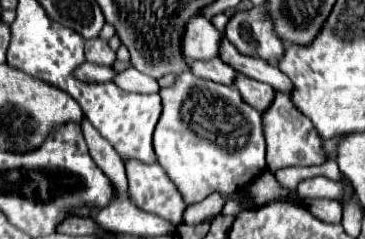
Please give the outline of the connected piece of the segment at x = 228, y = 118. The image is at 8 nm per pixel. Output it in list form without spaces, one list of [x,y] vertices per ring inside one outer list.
[[[184,72],[176,78],[174,86],[162,88],[160,96],[162,114],[154,130],[154,150],[158,156],[158,164],[166,170],[168,178],[172,178],[186,204],[200,202],[212,192],[232,196],[234,192],[246,188],[248,182],[252,182],[252,178],[260,174],[260,170],[266,170],[266,140],[262,114],[256,112],[250,104],[246,104],[234,86],[216,84],[194,76],[192,72]]]

